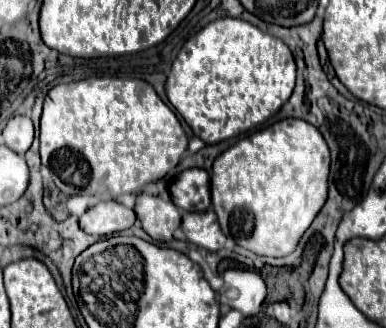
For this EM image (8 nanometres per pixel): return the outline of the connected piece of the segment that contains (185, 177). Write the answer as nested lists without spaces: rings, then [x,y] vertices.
[[[187,169],[169,187],[173,203],[183,211],[207,211],[211,207],[211,185],[205,169]]]

